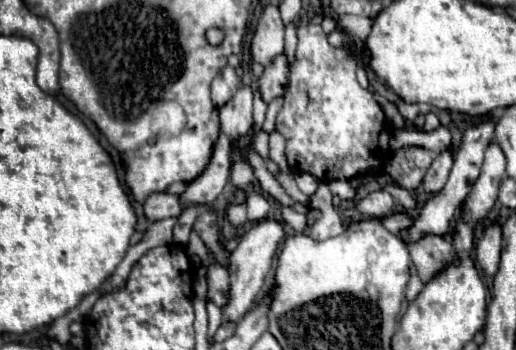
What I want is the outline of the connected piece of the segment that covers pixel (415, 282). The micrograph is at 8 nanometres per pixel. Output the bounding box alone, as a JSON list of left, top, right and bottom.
[406,266,424,300]

